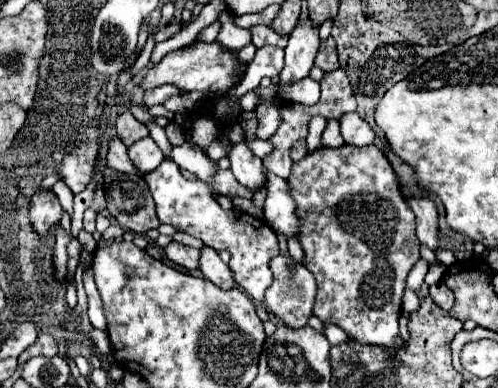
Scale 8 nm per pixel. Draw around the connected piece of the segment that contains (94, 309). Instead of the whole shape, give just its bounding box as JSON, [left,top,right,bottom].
[83,269,107,331]

